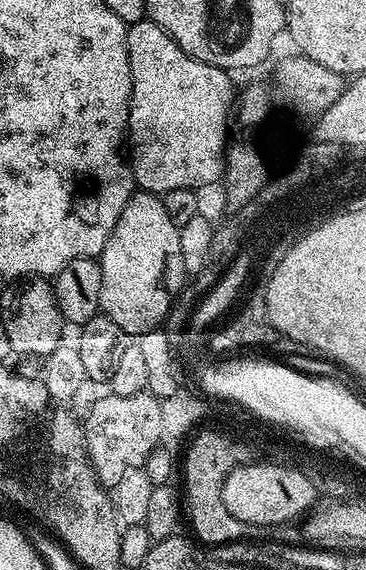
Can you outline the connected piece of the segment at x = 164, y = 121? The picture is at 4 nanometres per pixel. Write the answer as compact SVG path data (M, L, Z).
M148 18L128 25L127 54L133 87L129 99L127 140L133 143L131 167L136 187L142 192L164 194L184 188L201 190L204 184L215 183L227 163L221 146L227 141L225 127L229 124L229 107L235 104L230 73L189 56L169 37L168 32Z

